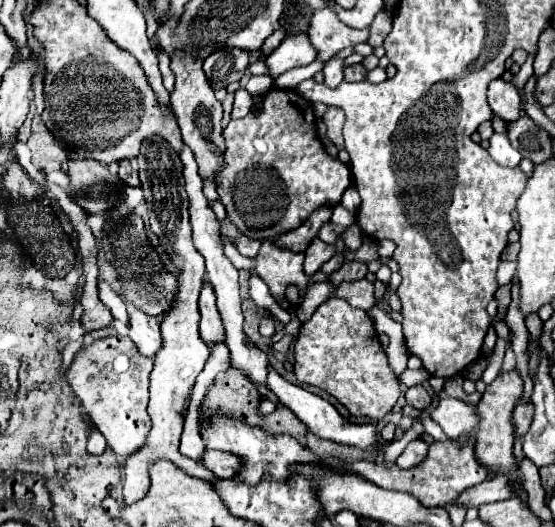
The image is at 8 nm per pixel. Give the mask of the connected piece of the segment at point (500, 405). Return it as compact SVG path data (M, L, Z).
M517 369L499 373L497 379L491 385L487 385L481 401L477 403L481 423L475 431L477 459L483 465L487 465L489 469L497 469L501 475L507 475L515 481L519 479L519 473L513 469L513 463L515 463L515 457L513 457L513 441L515 441L515 437L513 437L513 409L521 401L521 395L523 395L523 379Z

